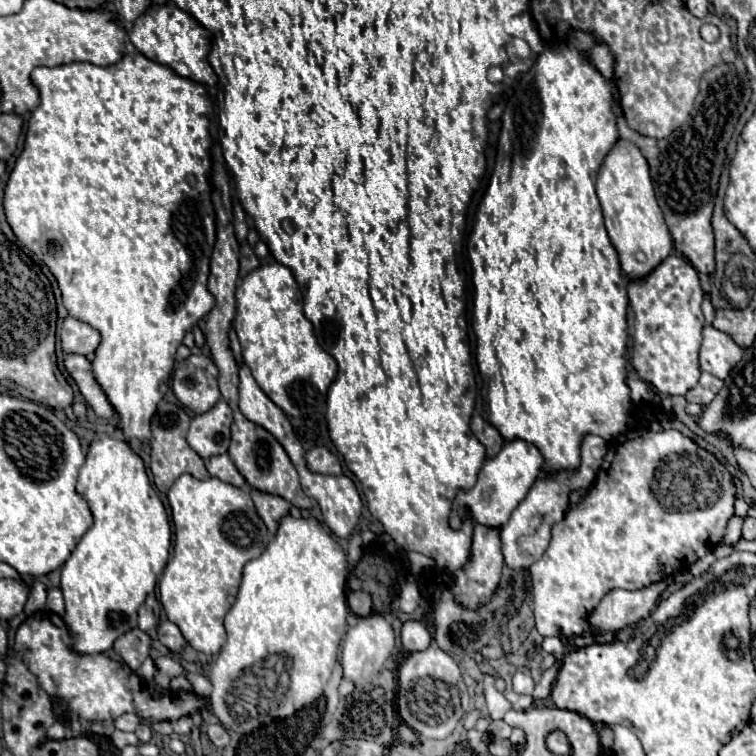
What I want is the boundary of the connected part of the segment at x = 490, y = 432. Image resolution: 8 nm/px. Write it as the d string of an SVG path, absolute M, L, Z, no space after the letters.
M473 417L471 419L471 431L473 435L477 437L477 441L481 445L485 445L485 453L487 453L487 459L495 457L499 453L499 449L503 447L503 437L499 435L499 431L495 427L491 427L483 417Z

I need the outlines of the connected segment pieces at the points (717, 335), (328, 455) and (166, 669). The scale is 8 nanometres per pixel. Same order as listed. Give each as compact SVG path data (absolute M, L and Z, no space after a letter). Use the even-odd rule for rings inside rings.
M707 325L703 329L703 343L699 351L699 367L719 379L725 379L729 371L741 361L743 349L723 331Z
M313 447L305 453L305 463L311 473L321 475L341 475L341 465L337 457L327 447Z
M159 657L159 659L155 661L155 667L157 667L155 681L159 681L159 685L163 685L163 687L169 687L169 681L171 681L173 677L177 677L177 675L187 675L187 673L183 671L183 667L181 667L175 659L171 659L171 657Z

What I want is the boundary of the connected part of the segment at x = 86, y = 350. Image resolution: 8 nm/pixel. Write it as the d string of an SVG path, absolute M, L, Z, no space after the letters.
M65 317L61 327L61 349L63 353L79 353L89 355L97 349L101 337L91 325L81 323L75 317Z

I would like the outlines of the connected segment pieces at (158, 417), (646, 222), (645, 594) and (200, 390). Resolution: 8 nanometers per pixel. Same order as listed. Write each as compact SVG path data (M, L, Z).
M161 401L159 407L157 407L157 413L151 419L153 439L151 439L151 465L149 467L151 467L151 473L153 473L155 487L163 493L169 491L173 481L183 473L189 473L197 479L207 479L209 477L209 473L203 465L203 459L185 441L187 429L189 429L189 415L185 413L185 409L177 403Z
M619 139L611 151L605 155L595 181L597 197L603 207L607 233L619 253L623 273L629 279L645 277L655 265L659 265L667 255L671 255L673 243L663 219L663 211L655 199L653 183L649 177L649 165L645 157L629 141Z
M671 579L659 581L659 585L649 585L647 589L637 589L637 591L613 589L601 599L596 609L589 615L588 621L591 627L595 627L601 633L603 631L615 633L623 627L635 625L639 619L651 613L659 595L665 591L669 583Z
M189 355L175 367L171 389L187 409L199 415L211 409L221 399L217 375L217 367L209 357Z

